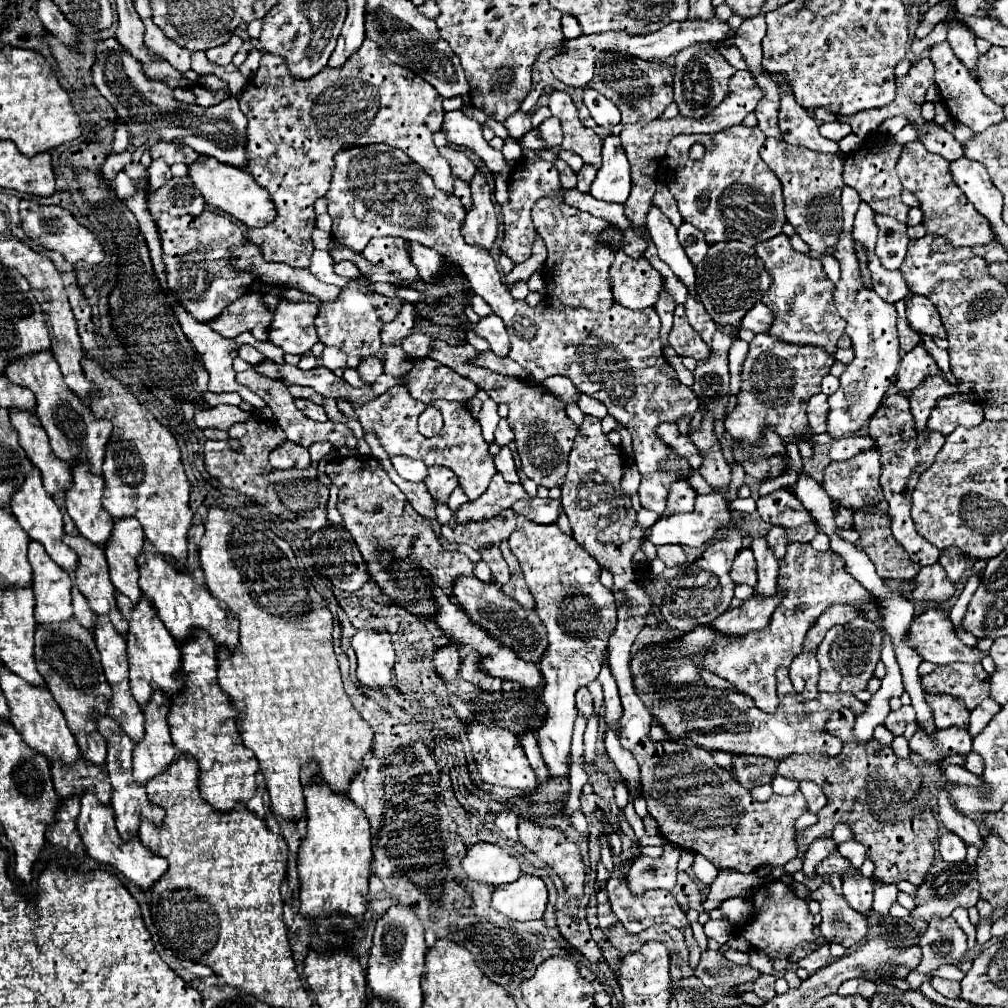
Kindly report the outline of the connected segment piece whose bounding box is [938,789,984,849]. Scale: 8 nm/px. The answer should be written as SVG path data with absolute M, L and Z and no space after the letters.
M940 789L938 793L938 817L942 825L948 831L956 833L966 845L976 845L978 849L984 849L984 839L978 833L978 825L970 817L954 809L954 803L950 801L950 795L946 789Z

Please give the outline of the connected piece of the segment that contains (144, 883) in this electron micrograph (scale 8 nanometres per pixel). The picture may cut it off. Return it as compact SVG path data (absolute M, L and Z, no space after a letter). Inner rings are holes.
M94 793L82 795L82 809L80 809L76 825L78 825L80 837L84 841L88 855L100 863L112 865L116 871L124 873L130 881L134 881L140 889L150 889L154 881L158 881L158 877L162 877L162 873L168 867L166 859L146 849L138 837L136 841L122 841L114 825L114 809L110 809L110 805L98 805L98 797L94 797Z

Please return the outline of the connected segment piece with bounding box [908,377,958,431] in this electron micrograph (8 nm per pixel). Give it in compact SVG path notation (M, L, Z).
M928 377L926 381L922 381L922 385L912 389L908 395L908 401L910 401L914 421L916 421L916 429L924 431L926 421L930 417L930 411L936 405L936 401L946 395L954 395L954 393L958 393L958 385L952 385L944 377Z

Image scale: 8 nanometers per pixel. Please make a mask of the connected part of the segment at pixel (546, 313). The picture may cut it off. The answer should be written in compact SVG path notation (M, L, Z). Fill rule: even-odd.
M364 145L364 147L344 149L342 153L334 157L334 161L336 161L336 169L332 175L330 191L326 193L328 215L332 217L332 237L338 243L360 253L372 237L394 235L394 237L418 241L446 255L450 261L456 261L460 269L464 271L466 279L470 281L472 291L480 295L492 307L492 311L506 323L506 329L512 341L512 349L508 355L510 359L522 365L534 381L544 381L546 377L552 377L552 375L568 377L580 393L586 393L602 401L608 407L608 413L616 417L618 423L622 423L630 431L632 445L634 445L634 463L642 475L642 483L638 489L642 507L652 509L660 515L666 509L666 497L668 497L670 485L674 481L686 479L686 475L690 473L690 465L686 459L678 457L672 449L668 449L662 441L658 441L654 429L662 421L676 423L678 417L682 415L694 415L698 411L698 399L690 387L678 381L674 367L662 355L662 343L658 339L660 321L654 309L646 307L646 309L634 311L634 309L626 309L614 303L606 313L594 313L590 309L566 307L558 299L548 297L548 295L542 297L542 301L536 307L530 307L526 301L514 299L510 295L508 287L502 283L498 265L492 259L492 255L486 249L468 245L462 239L460 227L464 223L466 211L460 199L454 195L444 195L440 189L436 189L430 175L426 175L416 163L412 163L404 151L398 151L386 145Z

